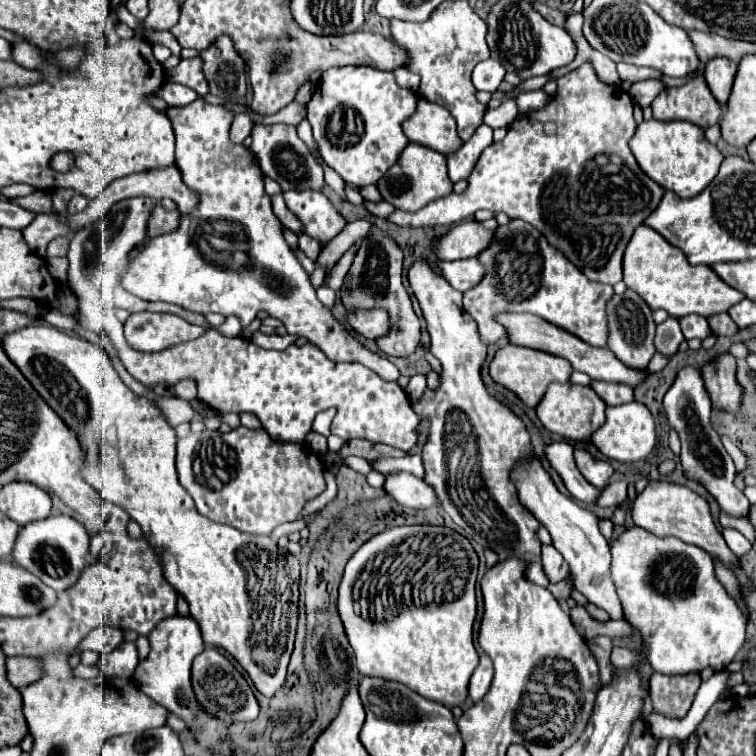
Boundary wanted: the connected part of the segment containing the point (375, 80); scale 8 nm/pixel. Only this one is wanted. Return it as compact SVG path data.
M340 66L334 70L326 70L322 74L322 84L316 86L312 100L308 102L308 122L312 124L314 140L320 146L320 154L324 162L334 168L344 182L354 182L358 186L376 184L384 178L384 174L394 166L408 146L408 138L402 130L402 122L408 120L418 106L418 96L412 90L404 90L396 84L394 74L370 66Z

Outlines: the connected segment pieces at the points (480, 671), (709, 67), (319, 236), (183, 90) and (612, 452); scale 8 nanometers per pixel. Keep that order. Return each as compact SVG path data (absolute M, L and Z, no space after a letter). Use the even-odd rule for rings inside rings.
M480 650L480 664L478 664L478 668L474 670L474 674L472 674L472 678L470 678L470 686L468 686L470 698L472 698L474 702L480 702L480 700L486 696L486 692L490 690L492 678L494 678L492 662L490 662L490 658Z
M714 58L706 64L706 82L714 98L720 102L720 106L726 106L730 98L736 70L738 70L738 64L730 62L728 58Z
M288 190L284 192L284 200L290 212L294 212L306 224L306 234L320 242L332 240L336 234L342 232L346 224L346 220L338 214L324 192Z
M162 84L162 88L158 90L158 98L162 98L168 106L186 106L194 102L198 94L182 84Z
M630 402L622 406L606 408L606 424L598 428L592 436L592 444L610 460L618 462L638 462L646 460L656 446L656 424L650 410L640 402Z

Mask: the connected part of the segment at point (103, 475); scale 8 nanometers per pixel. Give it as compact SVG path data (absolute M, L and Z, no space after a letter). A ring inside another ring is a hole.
M26 326L6 332L2 336L2 348L36 388L36 392L78 436L90 432L96 438L104 458L102 466L90 464L84 468L86 480L102 494L102 498L122 506L130 518L142 526L146 540L162 552L164 576L188 600L190 616L198 622L204 644L212 644L230 652L248 672L256 690L262 696L272 698L286 680L286 668L294 648L300 598L300 560L286 548L280 548L272 536L244 534L232 526L216 524L196 510L194 500L178 482L174 428L164 420L162 412L150 400L136 396L120 380L106 352L98 344L80 336L70 336L54 326ZM254 614L270 614L270 622L282 622L282 630L286 630L286 634L282 634L282 638L254 638Z

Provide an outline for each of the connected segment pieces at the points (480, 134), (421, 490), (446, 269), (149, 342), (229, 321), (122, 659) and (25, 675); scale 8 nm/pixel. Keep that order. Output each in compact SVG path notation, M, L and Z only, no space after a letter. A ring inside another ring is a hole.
M480 124L478 130L474 132L474 136L454 154L448 156L448 176L452 182L464 180L470 176L478 156L482 154L482 150L486 146L492 144L492 128L486 124Z
M408 472L388 474L384 488L396 502L414 510L426 510L438 504L432 486Z
M476 258L438 262L442 276L460 292L466 292L470 286L476 286L482 280L482 264Z
M134 312L124 322L124 336L130 348L148 354L190 342L194 338L200 338L204 332L204 326L190 324L174 314Z
M229 316L222 325L216 328L216 330L222 332L225 336L236 337L240 334L240 328L242 328L240 318L236 318L236 316Z
M122 642L112 654L102 658L102 674L112 678L112 676L124 676L124 678L132 678L134 668L138 664L138 648L134 642Z
M26 656L8 658L8 680L12 686L16 688L26 686L26 682L34 682L34 678L38 678L38 666L34 666L30 658Z

